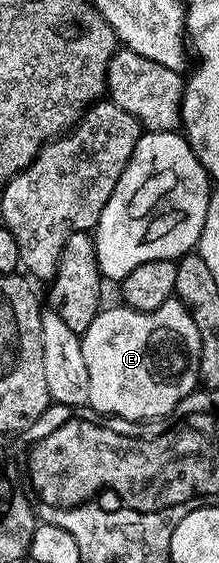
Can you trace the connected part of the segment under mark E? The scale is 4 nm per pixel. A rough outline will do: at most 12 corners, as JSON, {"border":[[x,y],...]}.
{"border":[[177,300],[99,309],[80,335],[88,406],[152,422],[200,382]]}

